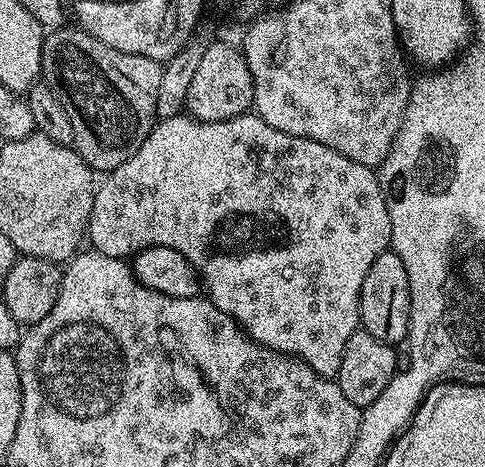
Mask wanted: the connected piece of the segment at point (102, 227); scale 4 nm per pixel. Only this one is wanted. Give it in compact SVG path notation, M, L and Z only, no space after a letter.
M188 114L169 116L158 119L153 129L147 134L143 146L123 166L108 173L100 181L96 189L87 240L96 251L108 256L132 258L144 248L151 246L171 246L171 250L179 250L191 266L195 266L207 299L223 314L227 314L257 344L281 352L285 356L295 356L302 360L311 370L321 376L336 377L339 362L343 362L343 350L347 346L347 338L359 330L360 294L363 280L371 269L371 264L384 252L390 251L391 220L385 206L385 193L377 181L373 168L363 166L359 162L351 162L351 158L343 158L335 150L323 146L323 142L315 142L311 138L299 138L291 134L283 134L283 130L275 130L267 121L256 114L236 116L230 120L207 122L194 120Z

